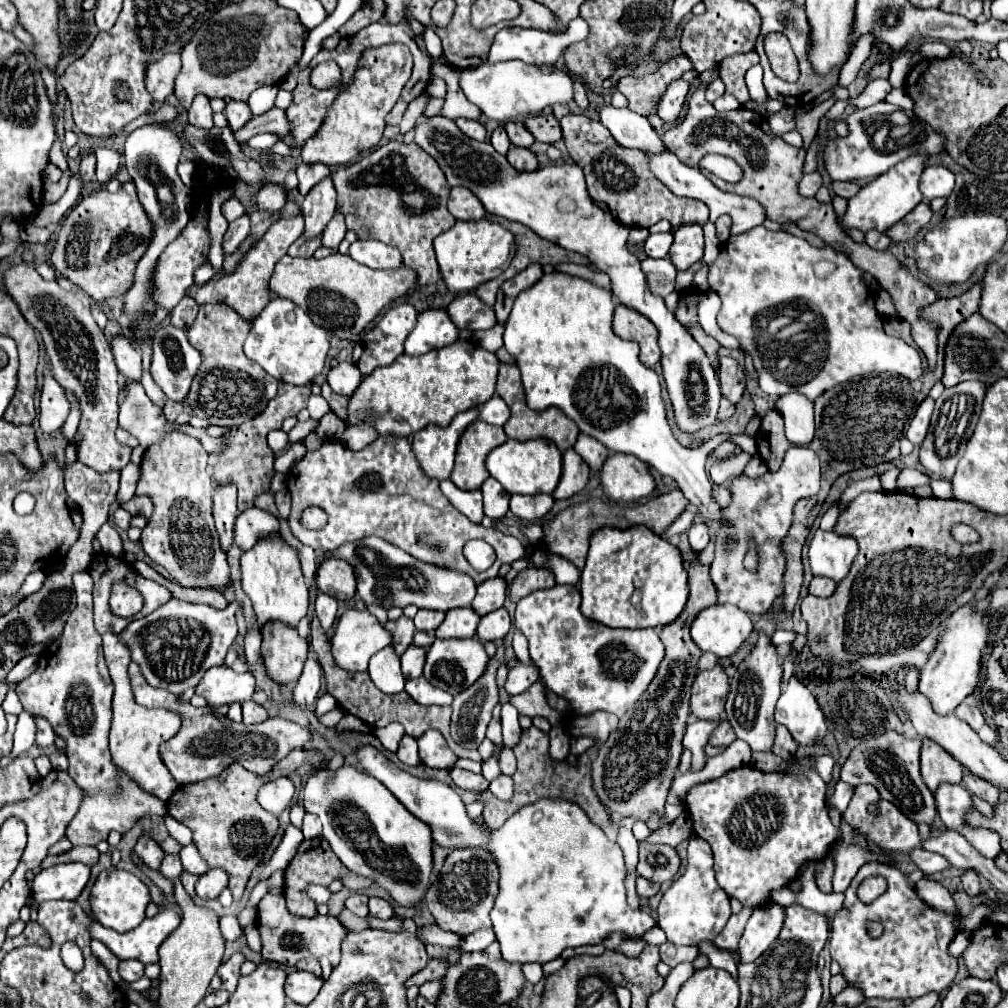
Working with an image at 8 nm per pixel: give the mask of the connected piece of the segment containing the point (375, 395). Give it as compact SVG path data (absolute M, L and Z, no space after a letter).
M460 339L450 347L442 347L442 351L430 351L430 355L410 357L404 353L392 365L374 369L374 373L362 379L362 383L358 385L358 391L350 395L346 425L354 427L354 425L368 423L378 431L378 437L386 437L386 435L408 437L428 425L446 427L458 413L474 409L486 403L494 395L496 375L498 375L498 357L482 349L474 341Z

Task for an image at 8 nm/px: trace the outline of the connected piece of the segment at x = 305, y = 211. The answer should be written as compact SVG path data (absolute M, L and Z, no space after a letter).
M328 175L318 183L318 187L312 187L312 191L302 201L302 215L306 219L304 237L310 239L318 233L322 233L328 225L328 221L334 217L336 211L336 191L332 177Z

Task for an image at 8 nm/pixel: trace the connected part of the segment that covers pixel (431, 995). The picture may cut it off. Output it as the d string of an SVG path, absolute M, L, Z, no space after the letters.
M436 979L436 981L424 983L424 985L420 987L420 995L424 995L430 1003L436 1003L436 997L438 997L440 989L442 989L442 985L440 985L440 983L438 983L438 979Z

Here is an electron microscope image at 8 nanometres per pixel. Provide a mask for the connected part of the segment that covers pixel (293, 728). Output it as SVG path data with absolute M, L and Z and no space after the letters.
M130 663L128 675L132 681L134 701L138 705L147 708L172 709L172 711L178 711L178 715L182 717L180 731L172 739L162 743L162 747L160 747L164 765L168 767L168 771L174 775L174 779L180 785L214 777L214 775L222 773L222 769L234 761L238 761L242 767L246 767L248 771L256 773L256 775L266 775L290 751L304 749L306 743L312 741L312 733L308 727L302 727L288 719L274 717L274 719L266 719L264 723L254 723L254 725L232 723L228 717L224 717L216 711L210 711L210 707L196 709L188 703L180 703L178 695L174 695L166 689L156 689L156 687L148 685L148 681L144 679L144 675L140 673L140 667L136 663Z

